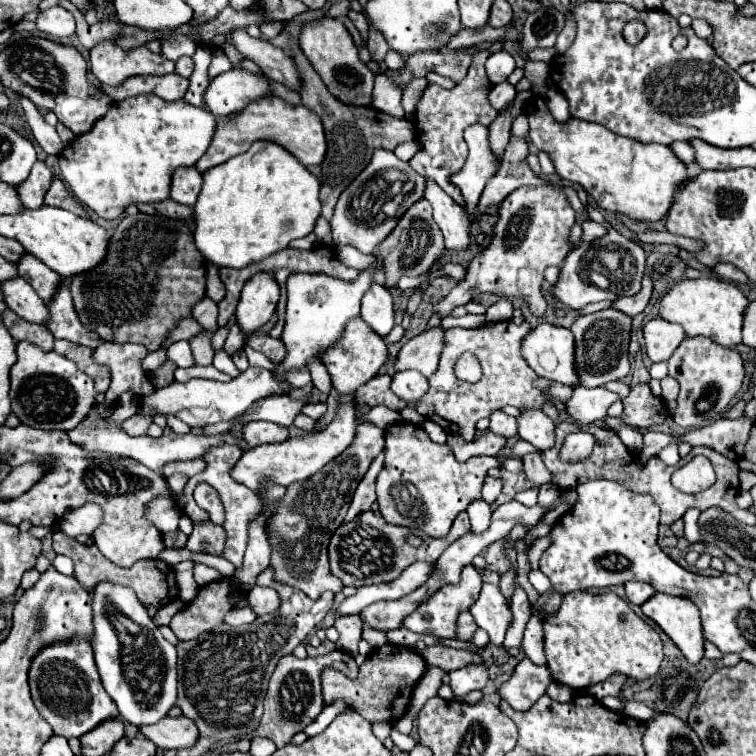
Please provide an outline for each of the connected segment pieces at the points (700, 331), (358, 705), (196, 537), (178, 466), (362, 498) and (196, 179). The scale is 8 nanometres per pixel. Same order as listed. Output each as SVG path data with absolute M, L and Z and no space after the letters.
M684 278L662 296L658 316L680 324L686 330L686 336L708 336L716 344L732 348L742 342L742 314L746 304L746 296L732 282L718 278Z
M386 644L382 648L376 648L359 667L356 680L350 680L346 674L342 674L336 668L324 668L322 670L322 694L324 694L324 706L330 706L336 700L344 700L350 706L354 706L368 722L390 722L394 724L400 720L408 706L410 696L420 680L420 676L426 670L424 658L414 652L408 646L398 644Z
M210 520L194 524L192 534L188 536L186 548L192 552L208 552L208 554L220 554L226 542L226 530Z
M188 460L188 462L170 462L168 466L164 466L164 474L166 476L174 476L174 474L184 474L184 476L194 476L200 474L206 468L204 460Z
M376 456L370 470L366 472L366 476L360 480L356 492L354 492L354 498L352 498L352 504L350 504L350 510L346 514L346 520L352 520L356 518L356 514L362 514L364 510L368 510L372 506L372 502L376 502L376 494L374 494L374 482L376 482L376 476L380 474L382 470L382 462L384 462L384 456Z
M180 166L172 174L170 198L184 204L194 206L202 188L202 174L194 166Z

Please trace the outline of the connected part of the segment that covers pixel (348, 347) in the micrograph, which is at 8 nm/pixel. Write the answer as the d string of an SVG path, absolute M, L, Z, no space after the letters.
M360 318L348 322L344 338L336 346L332 346L332 350L328 350L328 354L324 354L324 366L328 368L332 386L342 396L354 394L364 382L374 378L386 360L388 360L388 350L386 350L384 340Z

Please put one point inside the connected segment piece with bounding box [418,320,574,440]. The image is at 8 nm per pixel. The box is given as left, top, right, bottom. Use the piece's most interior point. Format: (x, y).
(456, 405)

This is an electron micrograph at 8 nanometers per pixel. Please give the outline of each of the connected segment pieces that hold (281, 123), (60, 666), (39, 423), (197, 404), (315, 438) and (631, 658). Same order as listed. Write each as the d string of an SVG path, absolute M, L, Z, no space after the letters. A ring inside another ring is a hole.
M268 96L268 98L262 98L258 102L248 104L240 112L218 118L210 148L196 162L196 168L200 172L206 172L208 168L226 162L228 158L236 156L240 152L246 152L254 140L270 140L270 142L280 144L292 156L296 156L298 162L304 166L320 164L324 160L324 154L326 154L326 138L324 138L320 118L314 112L310 112L306 106L292 106L292 104L284 102L282 98Z
M72 636L68 640L52 642L40 648L30 662L28 684L34 706L58 736L80 738L102 720L118 716L116 704L106 694L104 686L100 686L100 676L96 674L92 646L82 636L80 638Z
M18 342L16 354L18 360L10 370L10 400L12 412L18 416L18 420L26 426L44 430L60 428L68 432L76 428L80 418L84 418L84 414L88 414L96 402L92 378L80 372L72 360L56 354L54 350L44 352L30 342Z
M252 366L230 382L216 382L216 380L202 380L202 378L200 380L188 380L186 384L172 382L166 388L158 388L152 396L146 396L140 404L140 412L150 414L150 416L154 416L154 414L174 414L176 418L180 418L188 426L202 428L206 424L232 420L232 418L244 414L250 408L252 402L256 402L258 398L276 394L278 388L280 388L280 382L272 382L270 370Z
M340 404L334 420L320 432L310 432L298 438L288 438L284 442L274 442L274 444L260 444L256 448L250 448L242 454L242 458L236 462L232 468L232 478L236 482L246 484L250 490L258 492L262 480L274 480L280 482L282 486L288 486L292 482L302 482L322 470L330 460L334 460L338 454L342 454L354 440L356 436L356 416L354 416L354 404Z
M568 592L562 596L562 604L556 614L548 614L542 620L544 624L544 654L546 654L546 666L552 672L552 678L556 682L562 682L574 690L588 688L592 684L604 682L612 674L624 674L628 678L646 680L654 676L660 668L660 662L664 658L662 652L662 640L660 634L650 626L646 620L642 620L626 600L616 596L614 592L606 594L590 594L590 592ZM620 616L626 616L626 622L620 622Z

